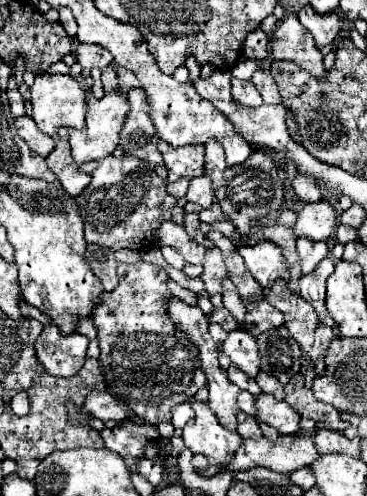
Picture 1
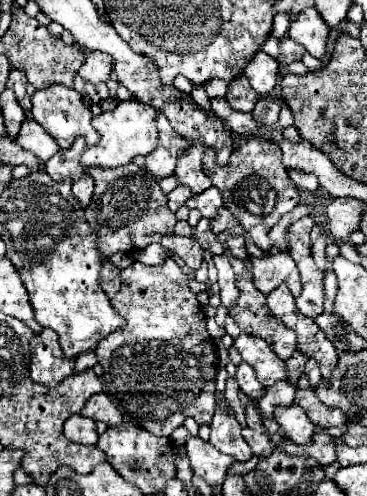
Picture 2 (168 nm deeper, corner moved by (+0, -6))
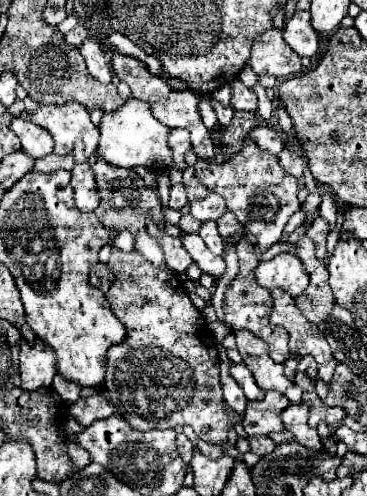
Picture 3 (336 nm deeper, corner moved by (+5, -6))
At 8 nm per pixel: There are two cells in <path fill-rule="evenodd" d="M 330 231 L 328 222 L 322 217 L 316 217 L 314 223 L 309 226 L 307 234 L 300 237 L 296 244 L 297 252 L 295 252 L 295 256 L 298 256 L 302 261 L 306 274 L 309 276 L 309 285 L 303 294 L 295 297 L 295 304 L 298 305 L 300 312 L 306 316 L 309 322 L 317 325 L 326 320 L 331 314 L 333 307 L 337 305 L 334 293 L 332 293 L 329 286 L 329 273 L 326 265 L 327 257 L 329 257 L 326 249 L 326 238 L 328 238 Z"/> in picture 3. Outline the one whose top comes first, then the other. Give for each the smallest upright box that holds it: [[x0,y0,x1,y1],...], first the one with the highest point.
[[306,217,330,262],[295,235,337,325]]

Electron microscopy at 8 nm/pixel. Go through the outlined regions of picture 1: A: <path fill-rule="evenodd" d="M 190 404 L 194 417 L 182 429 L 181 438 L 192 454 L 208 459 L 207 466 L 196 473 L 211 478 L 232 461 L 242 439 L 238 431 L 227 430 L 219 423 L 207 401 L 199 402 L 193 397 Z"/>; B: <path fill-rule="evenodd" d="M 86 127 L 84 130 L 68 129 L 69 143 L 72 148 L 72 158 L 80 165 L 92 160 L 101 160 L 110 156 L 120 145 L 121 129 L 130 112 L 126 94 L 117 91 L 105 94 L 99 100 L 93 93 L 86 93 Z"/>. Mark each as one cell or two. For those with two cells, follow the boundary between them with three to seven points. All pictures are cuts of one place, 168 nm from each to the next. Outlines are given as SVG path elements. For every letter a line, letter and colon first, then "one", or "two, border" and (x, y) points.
A: one
B: one

